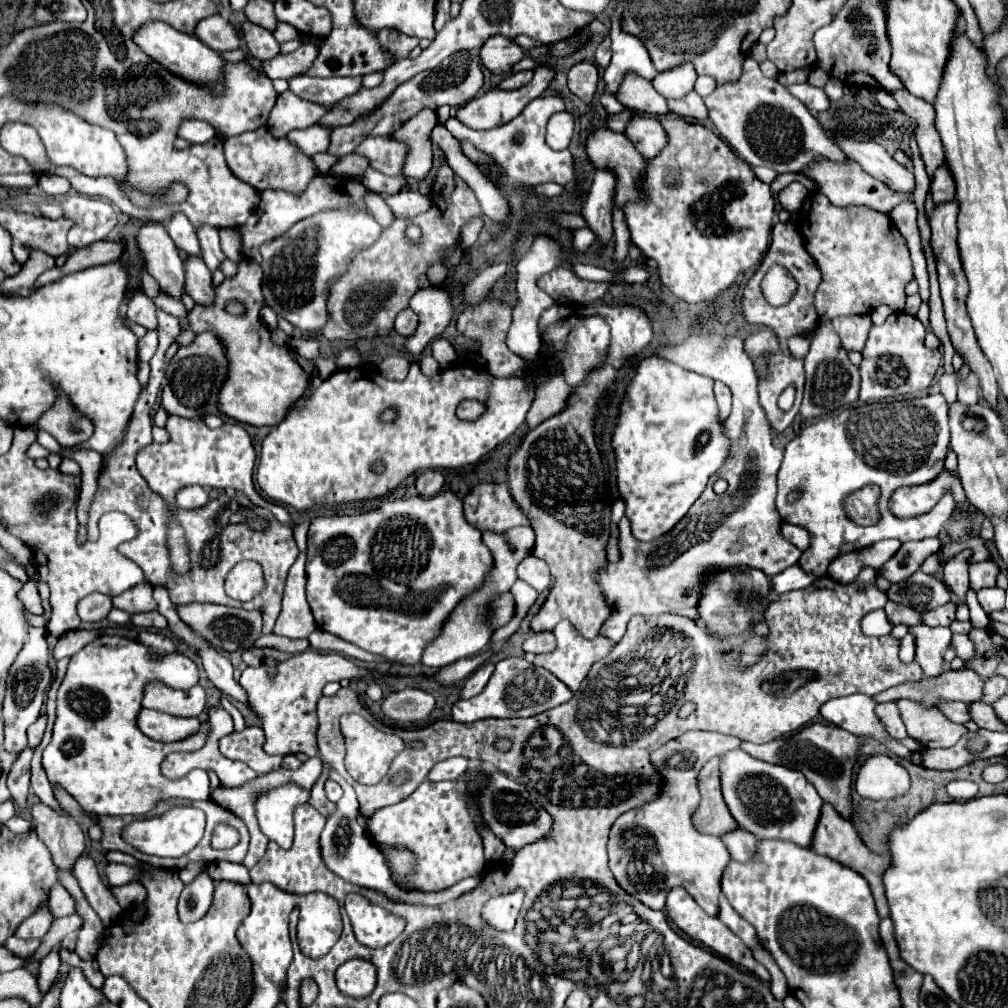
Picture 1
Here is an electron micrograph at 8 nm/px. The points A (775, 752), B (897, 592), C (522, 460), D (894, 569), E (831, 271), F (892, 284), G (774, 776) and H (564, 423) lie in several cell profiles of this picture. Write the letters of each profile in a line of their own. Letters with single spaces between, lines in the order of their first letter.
A
B
C H
D
E F
G

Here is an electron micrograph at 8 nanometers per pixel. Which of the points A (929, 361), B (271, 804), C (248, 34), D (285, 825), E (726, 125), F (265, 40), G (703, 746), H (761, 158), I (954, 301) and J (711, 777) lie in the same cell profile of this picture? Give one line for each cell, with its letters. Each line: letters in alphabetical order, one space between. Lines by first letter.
A
B D
C F
E H
G
I
J

